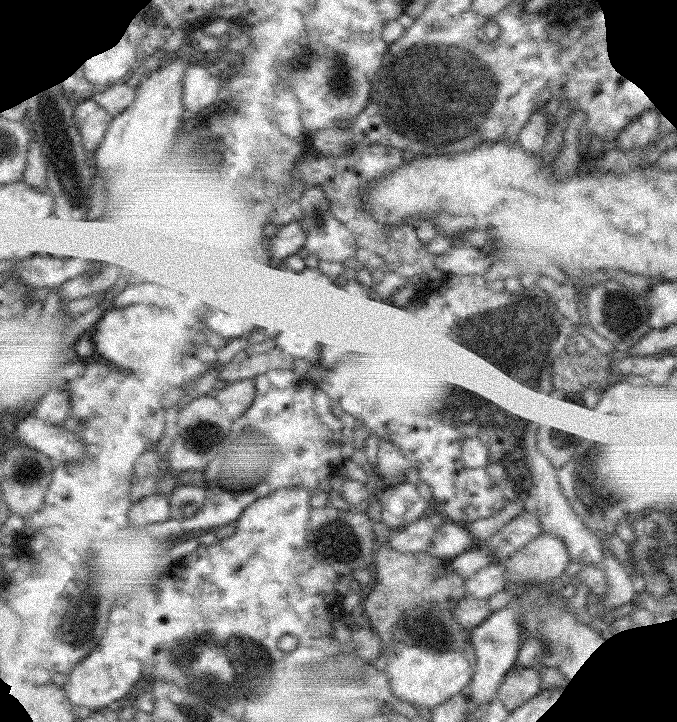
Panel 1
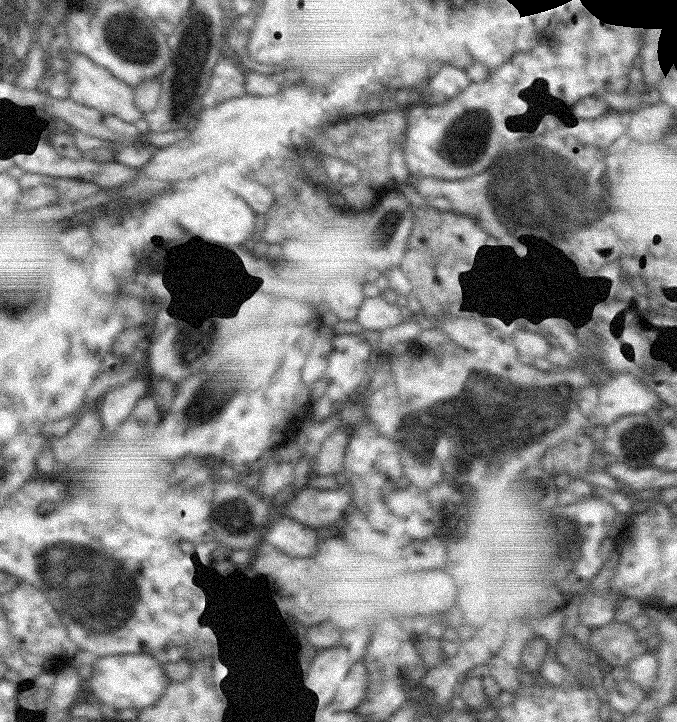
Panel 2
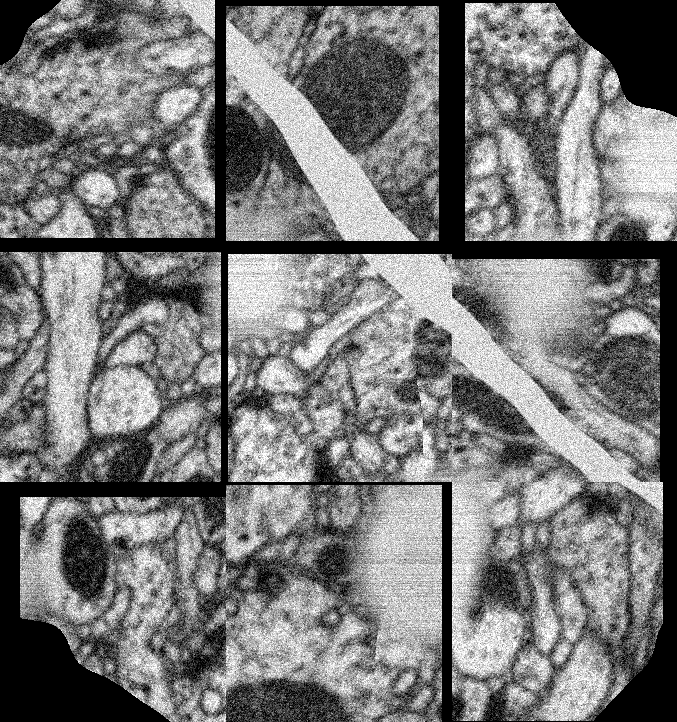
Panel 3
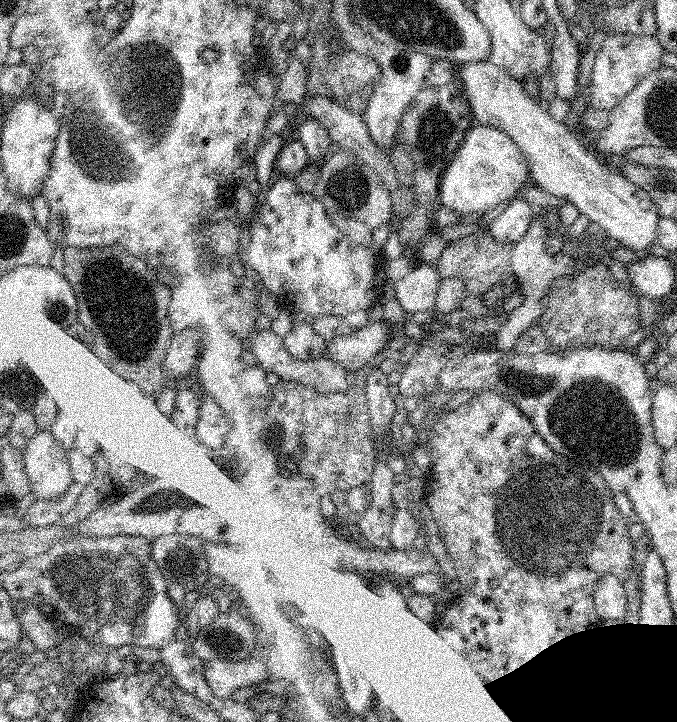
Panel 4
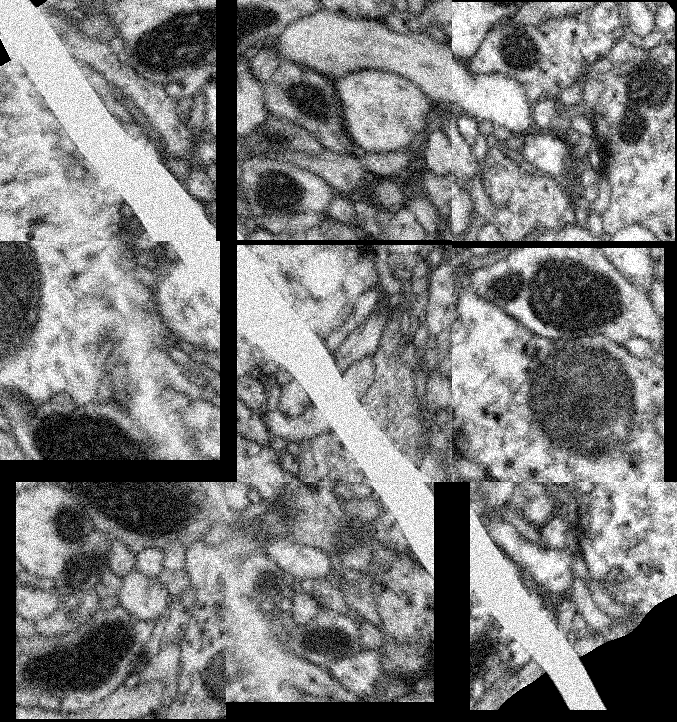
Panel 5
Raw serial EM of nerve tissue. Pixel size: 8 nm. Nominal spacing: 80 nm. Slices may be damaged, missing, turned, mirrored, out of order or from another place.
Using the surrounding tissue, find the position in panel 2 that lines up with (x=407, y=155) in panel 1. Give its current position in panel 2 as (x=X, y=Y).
(x=491, y=230)

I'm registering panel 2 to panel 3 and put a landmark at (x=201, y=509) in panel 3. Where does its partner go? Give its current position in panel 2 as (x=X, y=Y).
(x=176, y=329)

